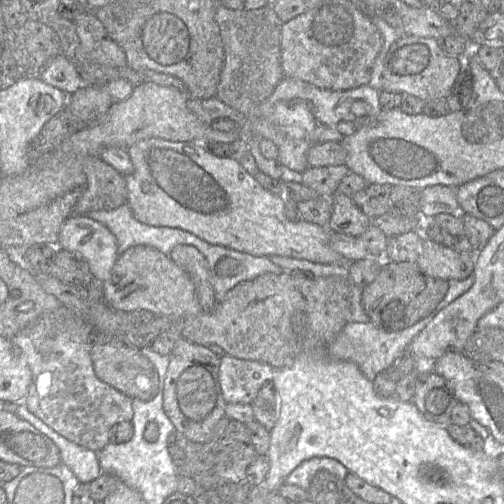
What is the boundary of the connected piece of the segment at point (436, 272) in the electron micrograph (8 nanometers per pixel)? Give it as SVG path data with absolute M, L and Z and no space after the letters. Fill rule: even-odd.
M422 234L418 267L427 275L446 281L463 280L473 273L475 254L460 254Z

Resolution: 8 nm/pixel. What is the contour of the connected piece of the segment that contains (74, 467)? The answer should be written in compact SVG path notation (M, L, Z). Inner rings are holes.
M23 401L19 403L15 414L47 435L56 444L60 451L61 463L65 464L75 474L80 483L88 484L102 475L98 451L79 446L57 433L31 413Z

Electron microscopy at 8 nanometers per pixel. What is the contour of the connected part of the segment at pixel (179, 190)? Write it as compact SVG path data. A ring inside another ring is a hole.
M160 138L141 140L127 148L133 173L125 176L127 204L139 222L154 227L178 228L201 240L252 256L285 256L320 264L348 263L330 245L328 227L306 222L291 222L285 215L281 197L274 195L246 172L240 162L230 157L217 157L202 143L171 142Z

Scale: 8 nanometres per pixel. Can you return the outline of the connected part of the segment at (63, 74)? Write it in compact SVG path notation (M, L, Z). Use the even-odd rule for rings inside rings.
M62 53L53 58L43 70L40 80L68 95L74 94L82 85L76 66Z

